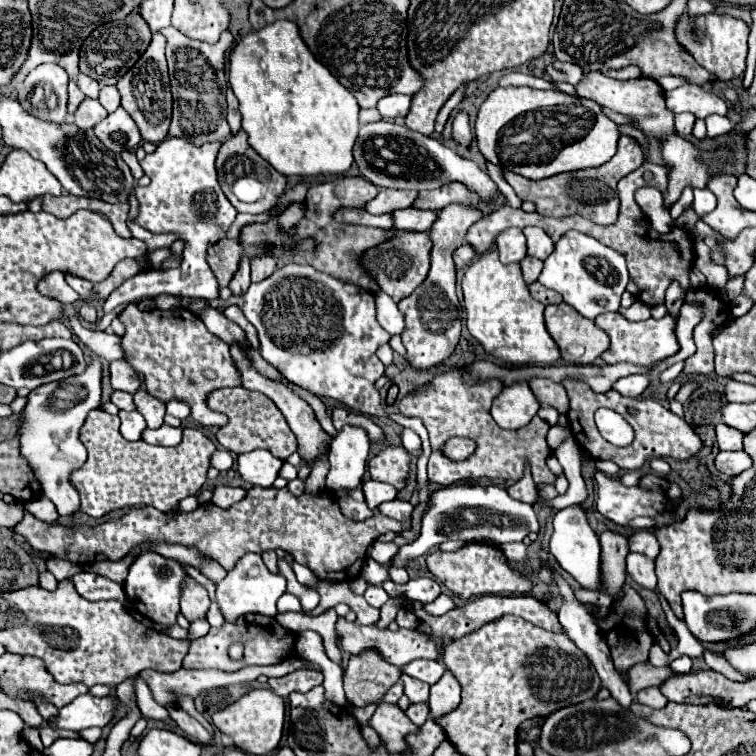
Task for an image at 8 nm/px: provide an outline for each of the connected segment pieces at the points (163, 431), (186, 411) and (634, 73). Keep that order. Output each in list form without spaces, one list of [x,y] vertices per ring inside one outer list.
[[[163,424],[157,430],[145,430],[143,432],[143,440],[147,444],[157,444],[157,446],[177,446],[181,442],[181,432],[183,428],[171,428],[167,424]]]
[[[169,400],[169,402],[167,402],[167,414],[175,416],[175,418],[179,418],[179,420],[185,420],[185,418],[189,418],[191,408],[189,408],[187,404],[183,404],[181,400]]]
[[[628,66],[619,70],[607,70],[603,72],[609,78],[617,78],[617,80],[631,80],[642,75],[641,70],[637,66]]]

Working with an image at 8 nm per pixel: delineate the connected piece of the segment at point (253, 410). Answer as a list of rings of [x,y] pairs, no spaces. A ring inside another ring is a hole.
[[[221,388],[213,394],[209,394],[207,404],[213,410],[219,410],[227,414],[229,422],[217,432],[217,440],[235,454],[245,454],[257,448],[269,450],[279,460],[287,460],[297,450],[297,440],[293,432],[289,430],[285,418],[281,412],[277,412],[277,406],[261,392],[253,392],[247,388]]]

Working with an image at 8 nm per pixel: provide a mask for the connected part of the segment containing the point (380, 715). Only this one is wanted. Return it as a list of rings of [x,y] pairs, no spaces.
[[[387,702],[377,704],[377,710],[371,718],[371,728],[375,728],[375,732],[385,740],[389,752],[405,750],[405,736],[417,730],[417,726],[405,716],[405,712],[397,704]]]

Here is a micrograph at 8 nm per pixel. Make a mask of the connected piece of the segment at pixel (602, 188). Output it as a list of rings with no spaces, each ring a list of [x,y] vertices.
[[[621,136],[619,138],[619,150],[617,154],[605,162],[603,166],[597,168],[585,168],[581,172],[567,172],[561,176],[551,176],[549,180],[525,180],[523,176],[517,176],[509,170],[503,170],[503,178],[507,184],[511,184],[511,188],[515,190],[515,194],[521,200],[531,200],[537,206],[537,212],[541,216],[551,216],[551,218],[563,218],[569,214],[579,214],[585,216],[587,220],[593,220],[595,224],[613,224],[613,220],[617,220],[617,212],[619,212],[619,196],[617,196],[617,182],[627,176],[629,172],[637,170],[643,162],[643,150],[637,144],[635,138],[631,136]]]

